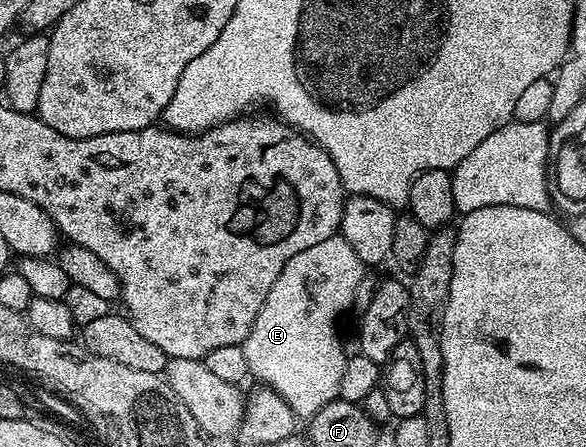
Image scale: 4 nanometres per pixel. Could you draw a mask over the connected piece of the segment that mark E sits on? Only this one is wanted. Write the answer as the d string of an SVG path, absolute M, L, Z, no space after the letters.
M334 236L322 240L312 248L303 248L303 252L291 256L287 264L283 264L283 272L279 272L279 280L271 284L271 292L267 292L267 300L263 300L263 308L259 308L259 316L255 316L255 324L251 324L251 332L243 343L243 356L247 356L250 375L258 383L270 386L287 404L291 404L293 413L298 419L312 418L319 408L331 404L339 397L339 380L343 380L343 368L347 351L341 347L341 338L337 335L337 321L341 313L359 298L359 284L366 281L367 268L355 256L355 248L347 244L347 240Z

